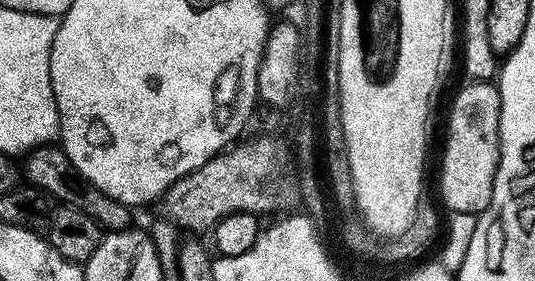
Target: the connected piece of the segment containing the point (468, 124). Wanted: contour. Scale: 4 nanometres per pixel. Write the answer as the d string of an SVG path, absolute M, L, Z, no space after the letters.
M471 81L455 95L447 115L447 140L443 143L443 164L439 167L439 195L448 212L478 216L493 197L493 181L499 164L499 118L501 97L498 86L491 81Z

